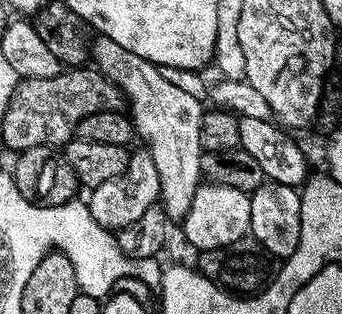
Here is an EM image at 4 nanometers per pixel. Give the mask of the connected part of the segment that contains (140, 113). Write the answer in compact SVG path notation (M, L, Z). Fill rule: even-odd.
M95 37L92 42L92 62L105 78L112 80L112 84L122 90L137 137L147 142L143 143L149 149L152 162L156 164L156 172L160 172L160 205L171 223L181 223L188 208L192 208L192 196L196 196L203 181L203 99L191 96L181 88L176 88L176 84L164 80L161 66L153 66L144 60L144 56L128 52L128 48L116 44L116 40Z

